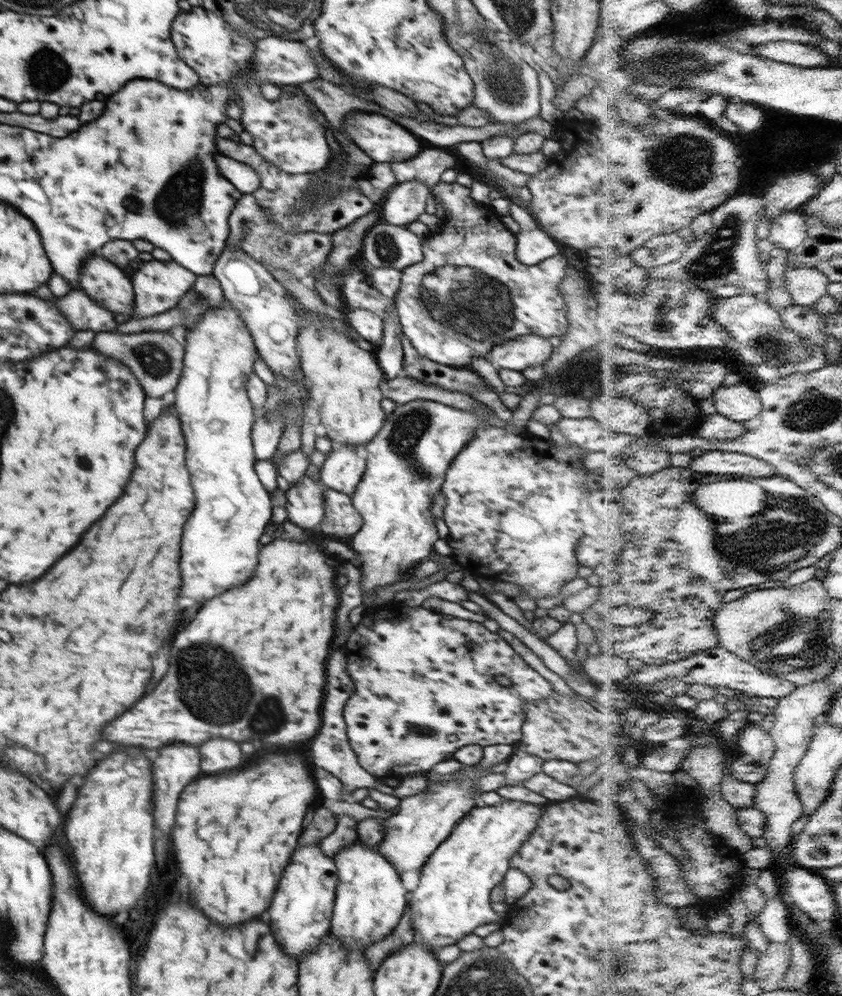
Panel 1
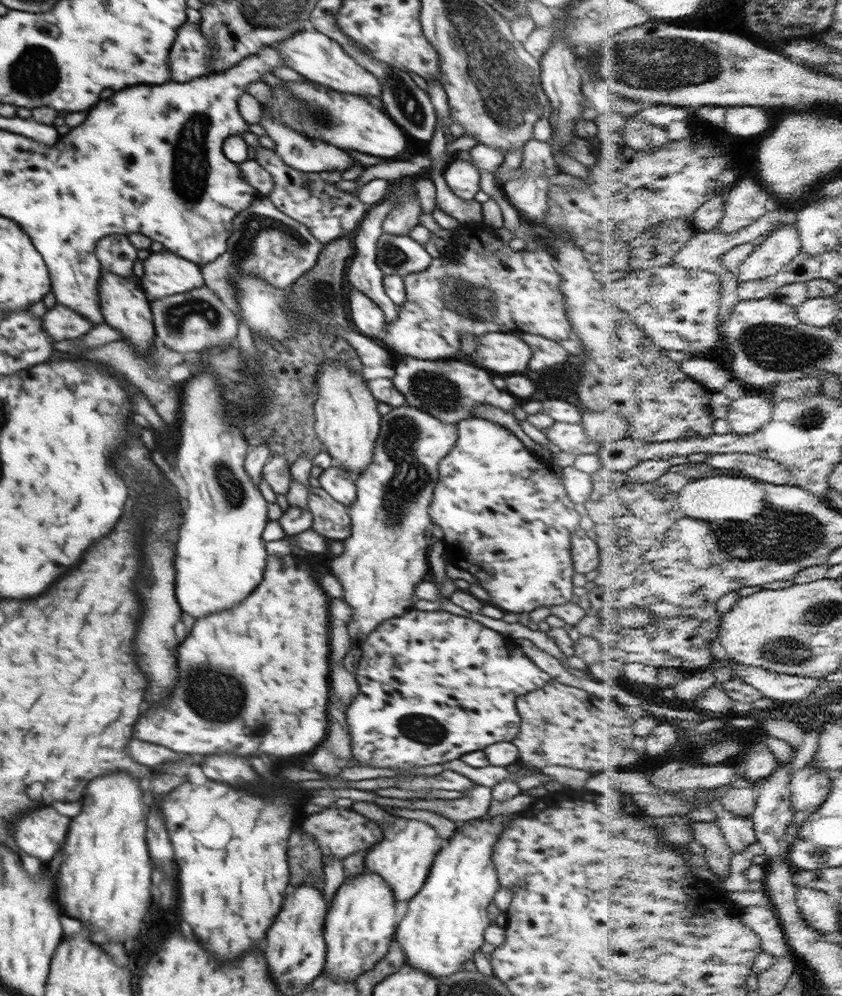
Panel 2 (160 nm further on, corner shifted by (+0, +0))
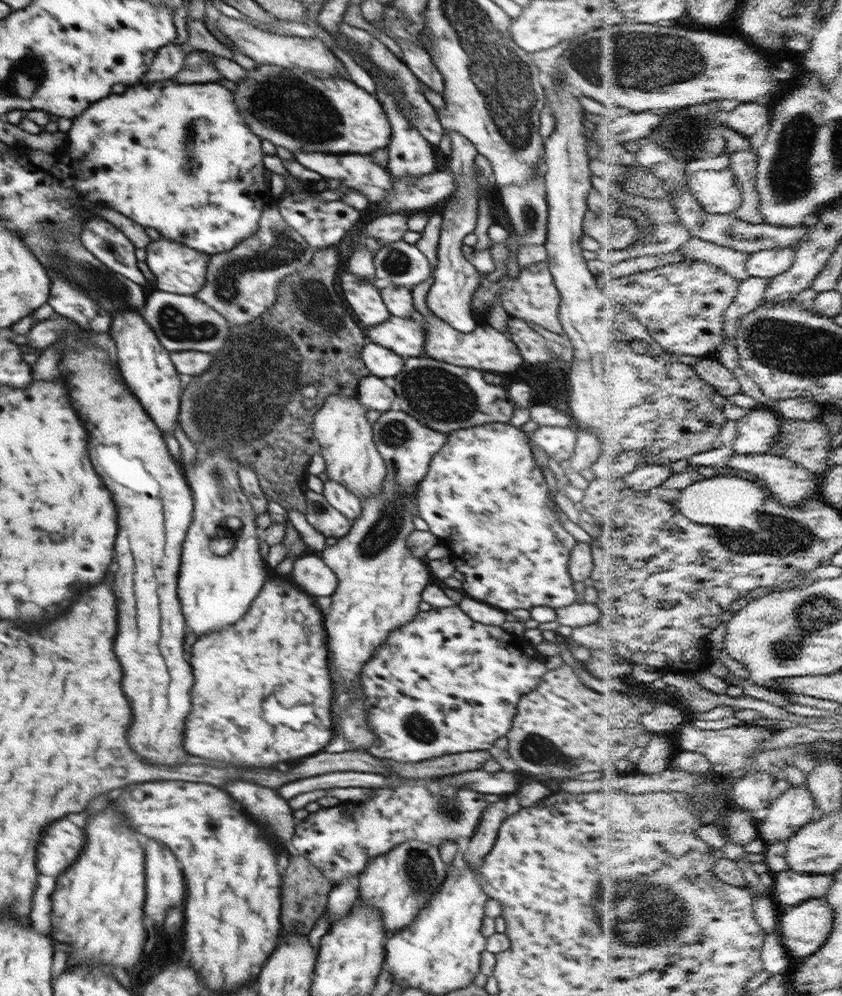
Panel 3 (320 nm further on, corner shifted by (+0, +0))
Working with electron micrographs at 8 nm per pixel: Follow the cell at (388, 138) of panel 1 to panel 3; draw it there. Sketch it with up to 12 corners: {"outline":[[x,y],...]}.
{"outline":[[258,65],[232,91],[290,152],[389,145],[381,102],[344,78]]}

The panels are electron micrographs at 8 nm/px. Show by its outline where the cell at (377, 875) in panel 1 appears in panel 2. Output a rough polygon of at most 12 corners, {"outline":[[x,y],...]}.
{"outline":[[363,870],[325,918],[324,971],[354,980],[396,934],[396,899]]}

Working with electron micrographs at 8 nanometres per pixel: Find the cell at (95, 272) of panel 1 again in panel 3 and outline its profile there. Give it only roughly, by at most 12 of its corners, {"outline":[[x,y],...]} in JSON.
{"outline":[[138,312],[114,314],[122,376],[174,434],[180,374]]}

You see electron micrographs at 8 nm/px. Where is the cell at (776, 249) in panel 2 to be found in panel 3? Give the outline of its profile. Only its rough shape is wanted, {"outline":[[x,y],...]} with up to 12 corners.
{"outline":[[796,246],[750,255],[752,276],[773,279],[788,272]]}

